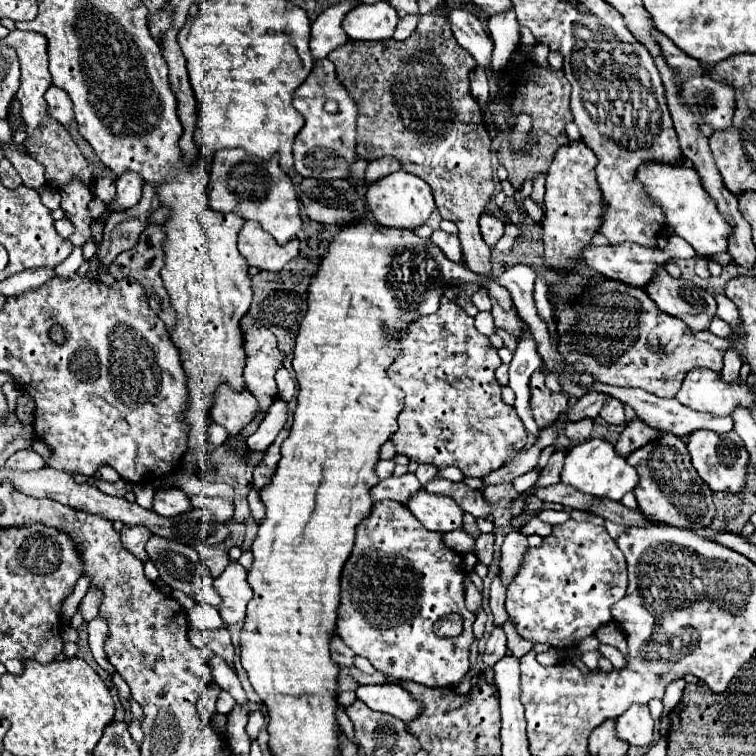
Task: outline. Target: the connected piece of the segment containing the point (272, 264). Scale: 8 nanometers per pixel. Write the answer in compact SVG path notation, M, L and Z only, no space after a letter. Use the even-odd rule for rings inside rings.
M246 221L238 237L238 251L244 253L252 267L280 271L288 261L298 255L298 239L294 237L286 245L278 245L274 237L270 237L260 227L260 223Z

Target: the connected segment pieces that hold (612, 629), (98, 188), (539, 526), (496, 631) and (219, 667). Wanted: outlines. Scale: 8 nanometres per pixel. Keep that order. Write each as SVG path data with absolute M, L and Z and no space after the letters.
M610 621L608 625L602 625L598 631L596 631L596 637L600 643L608 643L612 647L616 647L624 659L628 661L628 647L626 647L626 635L622 631L622 627L616 623L616 621Z
M112 177L96 179L94 185L92 185L92 193L94 193L94 197L98 197L100 201L104 201L104 205L108 207L108 211L112 211L110 201L112 201L114 195L116 195L116 185L114 185L114 179L112 179Z
M532 517L524 527L522 527L524 535L540 535L540 537L548 537L552 533L552 527L544 521L540 521L538 517Z
M494 627L492 633L490 633L490 639L488 639L488 643L486 643L486 651L484 651L484 655L480 657L480 659L484 661L482 673L488 671L488 669L492 669L494 661L498 661L500 657L504 657L504 653L506 653L506 635L504 635L502 627Z
M212 655L212 663L210 663L210 665L212 665L214 683L216 683L218 687L222 687L224 691L228 691L228 693L236 699L236 703L240 703L240 705L248 703L246 693L244 693L240 681L238 681L236 673L226 665L226 661L224 661L222 657L218 657L218 655Z

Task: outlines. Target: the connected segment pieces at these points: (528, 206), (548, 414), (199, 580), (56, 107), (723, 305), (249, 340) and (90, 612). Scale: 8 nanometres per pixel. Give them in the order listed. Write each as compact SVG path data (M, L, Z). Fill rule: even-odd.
M526 198L523 201L523 206L528 213L528 215L531 217L533 222L536 225L541 225L543 217L544 217L544 212L543 209L539 206L537 206L531 198Z
M536 369L530 379L530 407L534 411L534 419L540 429L554 425L568 407L566 393L552 393L544 383L544 371Z
M152 535L150 541L146 543L146 553L148 553L148 559L156 565L156 569L160 571L160 579L170 585L172 589L176 591L182 591L186 595L190 595L194 601L206 601L214 607L220 605L220 595L214 591L212 587L212 577L210 573L206 571L204 563L200 561L200 555L196 549L188 547L188 545L182 545L178 541L172 541L172 539L166 539L166 537L158 537L158 535Z
M52 85L46 93L44 93L44 99L48 103L48 109L50 109L50 115L62 123L62 125L68 125L72 119L74 119L74 113L72 113L72 101L70 97L56 85Z
M718 295L716 303L718 303L718 317L736 331L740 327L740 315L738 315L736 305L726 295Z
M248 315L242 319L242 331L246 351L246 389L254 393L260 409L268 409L278 393L274 373L278 367L282 367L282 355L278 351L274 333L256 325Z
M88 589L86 597L82 599L78 611L82 613L82 619L84 623L92 621L96 615L98 615L98 607L100 607L100 599L102 599L102 593L98 589Z

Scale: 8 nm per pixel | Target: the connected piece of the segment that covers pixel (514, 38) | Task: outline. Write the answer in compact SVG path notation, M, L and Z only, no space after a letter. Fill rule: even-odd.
M508 9L508 13L498 13L488 19L488 29L494 39L494 57L492 57L492 71L502 71L506 67L510 55L520 44L516 11Z

